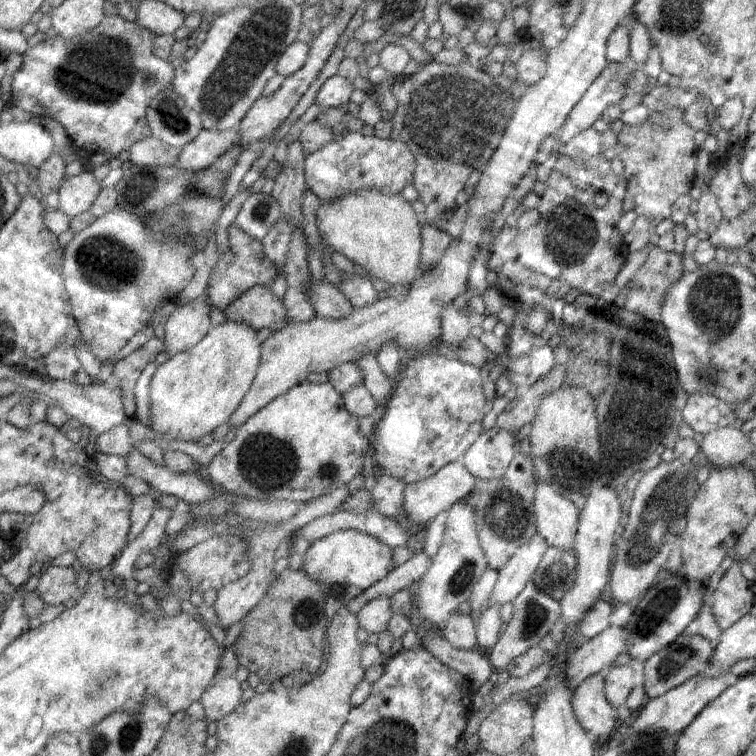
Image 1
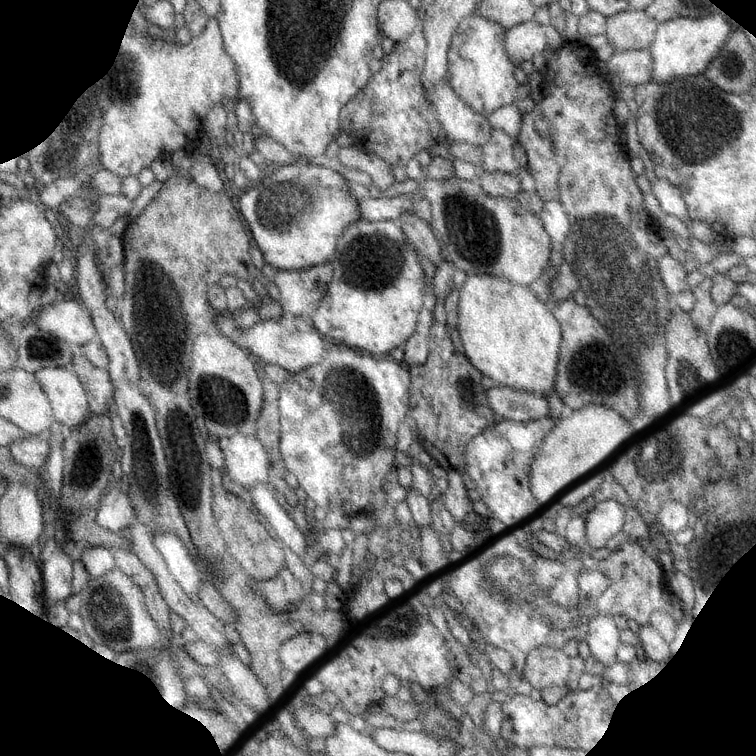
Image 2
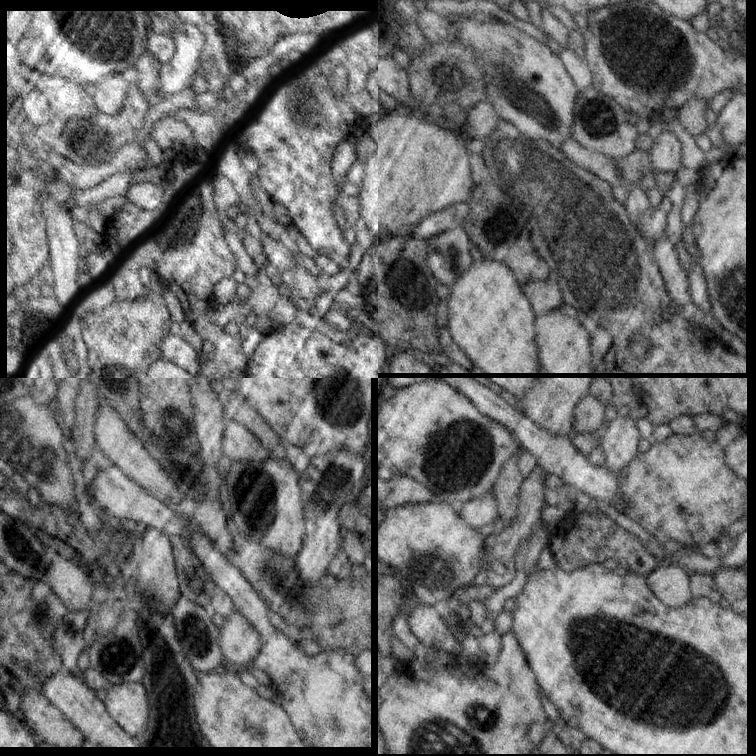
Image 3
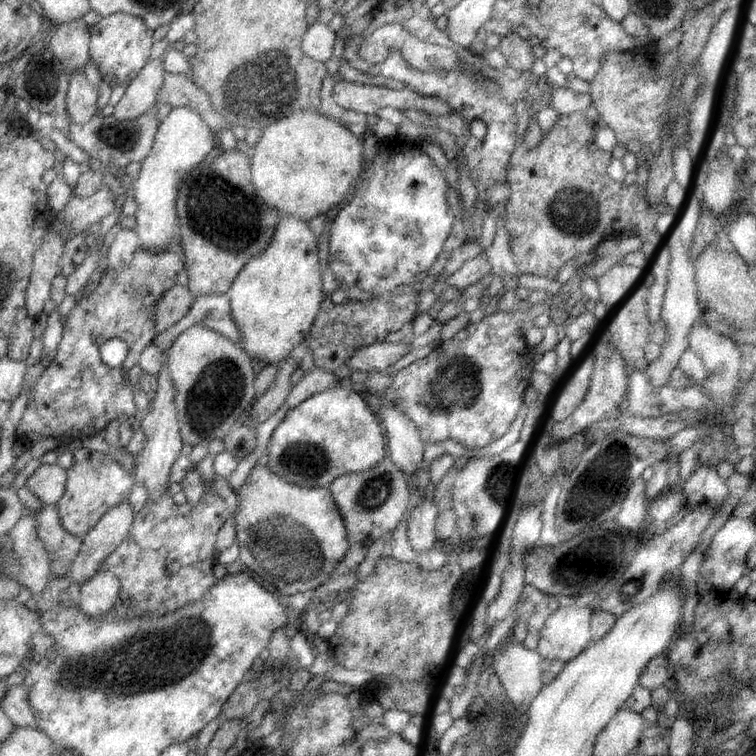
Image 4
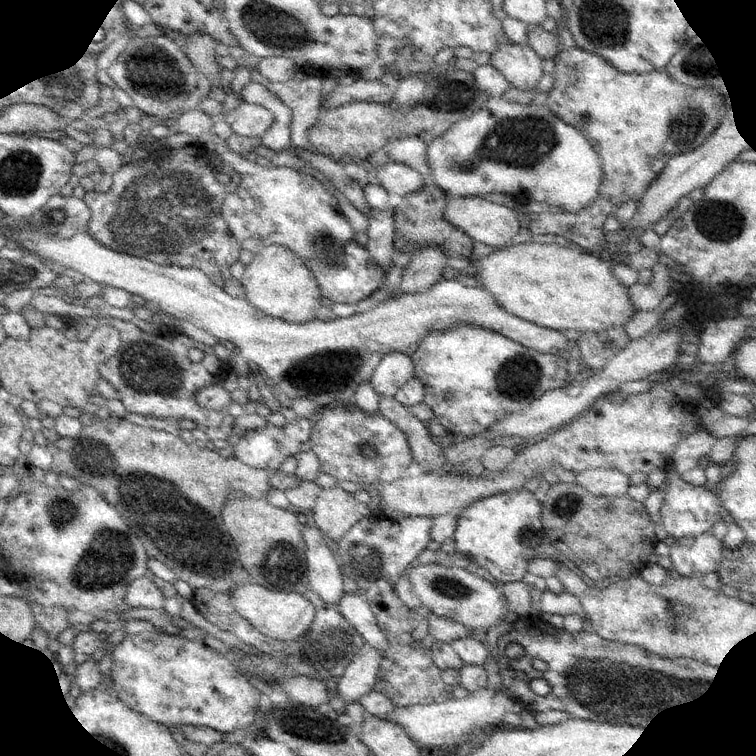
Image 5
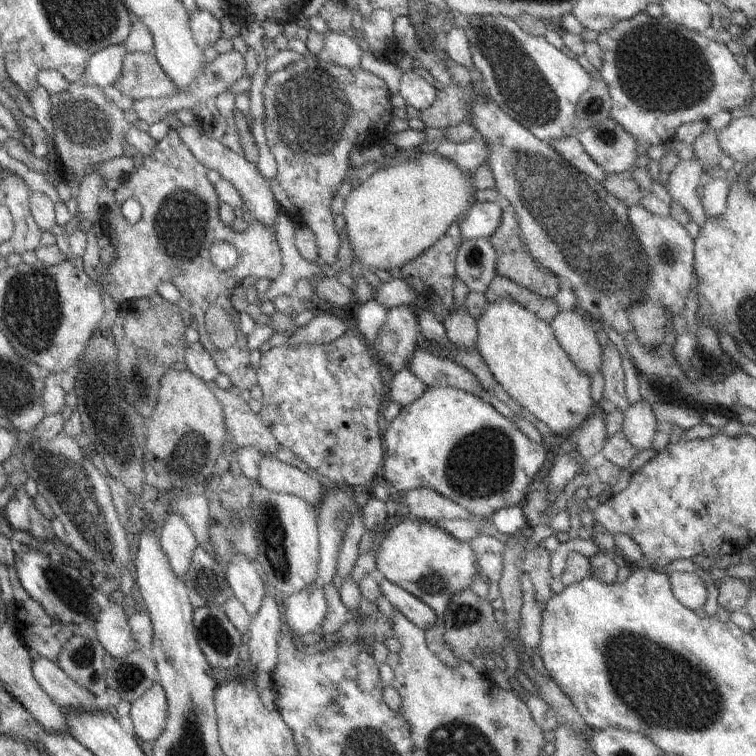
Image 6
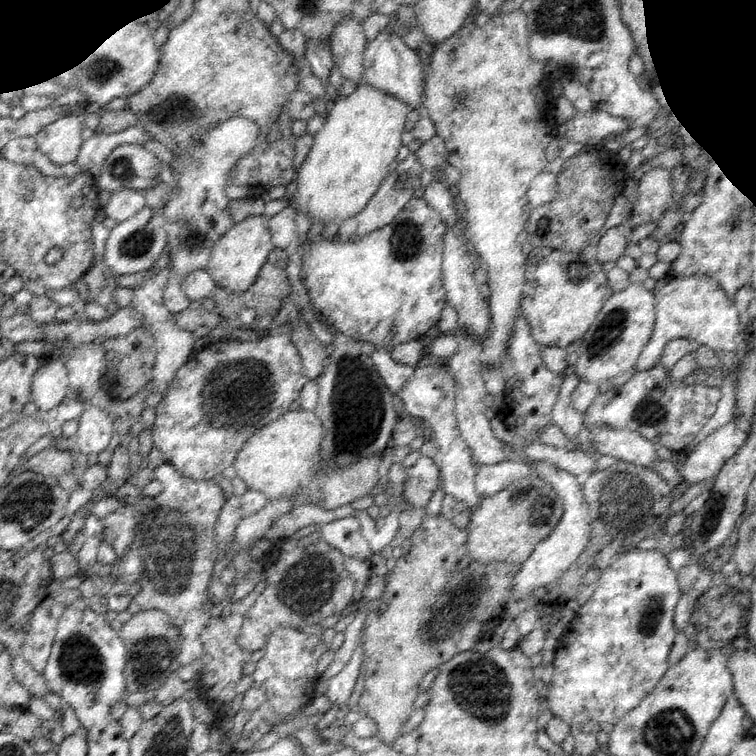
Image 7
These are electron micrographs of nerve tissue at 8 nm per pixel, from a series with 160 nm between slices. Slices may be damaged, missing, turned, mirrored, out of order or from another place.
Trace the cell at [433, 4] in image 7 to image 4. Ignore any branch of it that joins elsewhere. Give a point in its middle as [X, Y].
[99, 594]

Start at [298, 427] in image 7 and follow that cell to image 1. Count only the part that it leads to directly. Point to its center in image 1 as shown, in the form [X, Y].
[379, 231]

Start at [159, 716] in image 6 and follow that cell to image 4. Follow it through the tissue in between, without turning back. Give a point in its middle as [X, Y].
[620, 740]

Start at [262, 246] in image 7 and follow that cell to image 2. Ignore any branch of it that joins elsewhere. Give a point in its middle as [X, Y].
[477, 233]

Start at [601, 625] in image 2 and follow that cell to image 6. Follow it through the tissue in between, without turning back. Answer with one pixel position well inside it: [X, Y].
[339, 49]

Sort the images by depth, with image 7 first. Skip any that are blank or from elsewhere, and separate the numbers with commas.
7, 5, 1, 6, 3, 2, 4

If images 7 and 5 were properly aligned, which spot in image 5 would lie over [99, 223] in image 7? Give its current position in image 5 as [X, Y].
[456, 69]

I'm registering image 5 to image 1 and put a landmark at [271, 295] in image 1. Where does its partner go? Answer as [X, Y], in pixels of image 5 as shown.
[417, 249]

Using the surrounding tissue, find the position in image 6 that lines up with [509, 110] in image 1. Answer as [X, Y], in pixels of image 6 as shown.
[246, 110]

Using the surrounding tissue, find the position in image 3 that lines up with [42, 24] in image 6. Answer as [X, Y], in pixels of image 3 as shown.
[53, 39]

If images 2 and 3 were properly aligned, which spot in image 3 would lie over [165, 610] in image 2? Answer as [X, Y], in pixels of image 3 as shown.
[48, 390]

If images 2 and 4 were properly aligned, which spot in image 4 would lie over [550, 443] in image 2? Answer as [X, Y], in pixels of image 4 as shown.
[325, 219]

